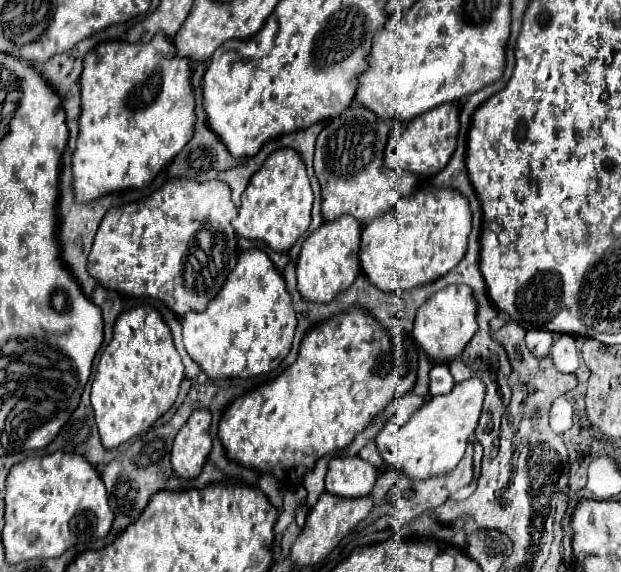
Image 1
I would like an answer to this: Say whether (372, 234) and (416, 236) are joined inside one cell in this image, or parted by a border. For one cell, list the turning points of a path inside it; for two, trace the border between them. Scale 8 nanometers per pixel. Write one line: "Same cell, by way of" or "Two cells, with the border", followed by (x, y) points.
Same cell, by way of (393, 241), (400, 241)

